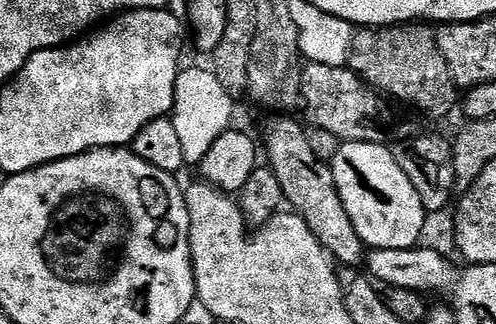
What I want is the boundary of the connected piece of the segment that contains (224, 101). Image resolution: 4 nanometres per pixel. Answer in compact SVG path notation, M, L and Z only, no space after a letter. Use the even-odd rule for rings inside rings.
M203 68L182 69L175 85L174 108L171 119L177 128L181 148L188 165L197 166L202 163L209 149L230 129L233 118L235 100L231 94L225 92L221 82L217 80L214 71Z

